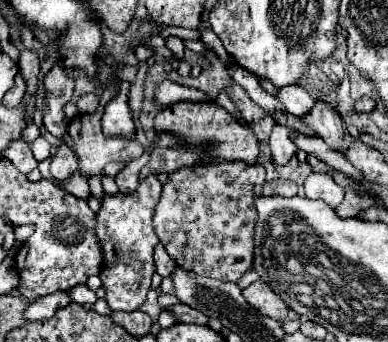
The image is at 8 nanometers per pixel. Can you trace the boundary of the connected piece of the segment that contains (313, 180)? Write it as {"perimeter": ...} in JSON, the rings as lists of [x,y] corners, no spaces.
{"perimeter":[[[311,173],[305,181],[305,195],[309,199],[321,199],[329,207],[337,207],[343,201],[343,189],[335,185],[329,173]]]}

